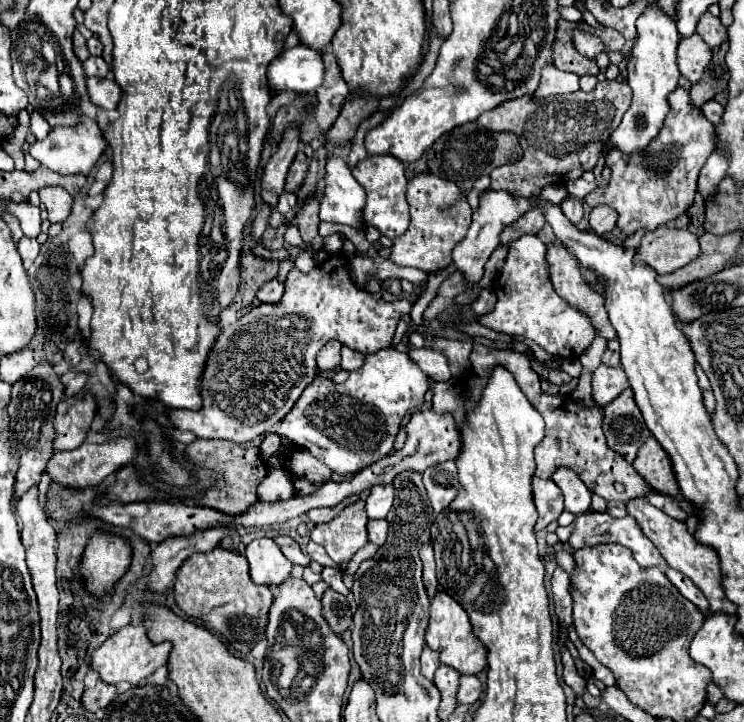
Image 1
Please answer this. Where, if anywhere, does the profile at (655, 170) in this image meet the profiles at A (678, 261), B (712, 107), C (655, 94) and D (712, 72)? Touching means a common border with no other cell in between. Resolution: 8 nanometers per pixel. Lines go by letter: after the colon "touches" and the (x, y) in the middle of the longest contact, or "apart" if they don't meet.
A: touches (656, 227)
B: touches (706, 117)
C: touches (655, 136)
D: touches (692, 101)

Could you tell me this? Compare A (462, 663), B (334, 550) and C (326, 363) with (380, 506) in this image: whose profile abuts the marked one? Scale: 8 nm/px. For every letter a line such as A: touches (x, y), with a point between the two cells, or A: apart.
A: apart
B: touches (365, 510)
C: apart

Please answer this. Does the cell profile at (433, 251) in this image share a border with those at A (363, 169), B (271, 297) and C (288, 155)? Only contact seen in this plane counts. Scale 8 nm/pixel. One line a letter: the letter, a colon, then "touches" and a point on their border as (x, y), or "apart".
A: touches (408, 212)
B: apart
C: apart

